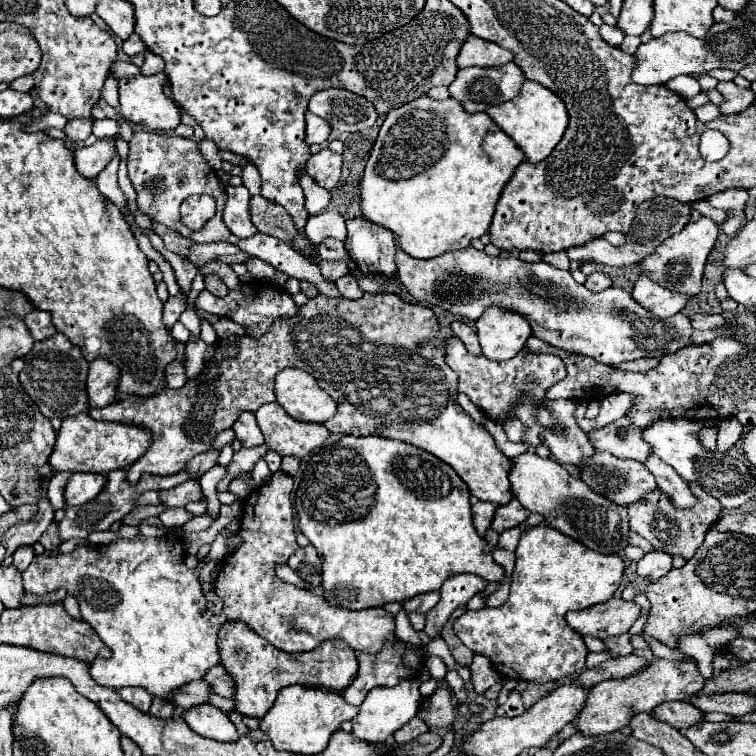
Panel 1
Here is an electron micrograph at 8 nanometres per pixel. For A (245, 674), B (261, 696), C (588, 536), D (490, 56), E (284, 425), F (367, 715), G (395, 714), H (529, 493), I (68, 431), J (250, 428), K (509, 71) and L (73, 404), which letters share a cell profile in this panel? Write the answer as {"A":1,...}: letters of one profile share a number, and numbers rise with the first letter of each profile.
{"A":1,"B":1,"C":2,"D":3,"E":4,"F":5,"G":5,"H":2,"I":6,"J":7,"K":8,"L":9}

